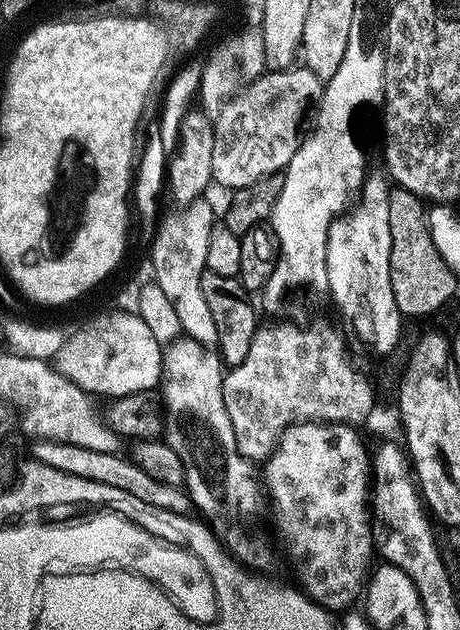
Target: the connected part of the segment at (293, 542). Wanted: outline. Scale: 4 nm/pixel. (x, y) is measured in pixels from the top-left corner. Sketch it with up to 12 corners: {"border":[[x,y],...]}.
{"border":[[291,425],[266,458],[302,592],[343,611],[371,553],[354,428]]}

